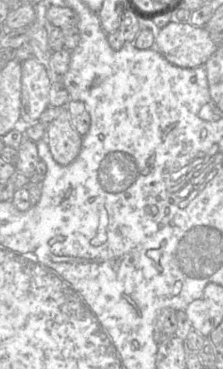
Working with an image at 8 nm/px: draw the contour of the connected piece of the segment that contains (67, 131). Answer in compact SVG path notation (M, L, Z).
M60 108L59 115L46 130L46 141L53 159L61 166L71 164L81 151L82 138L72 126L67 108Z

